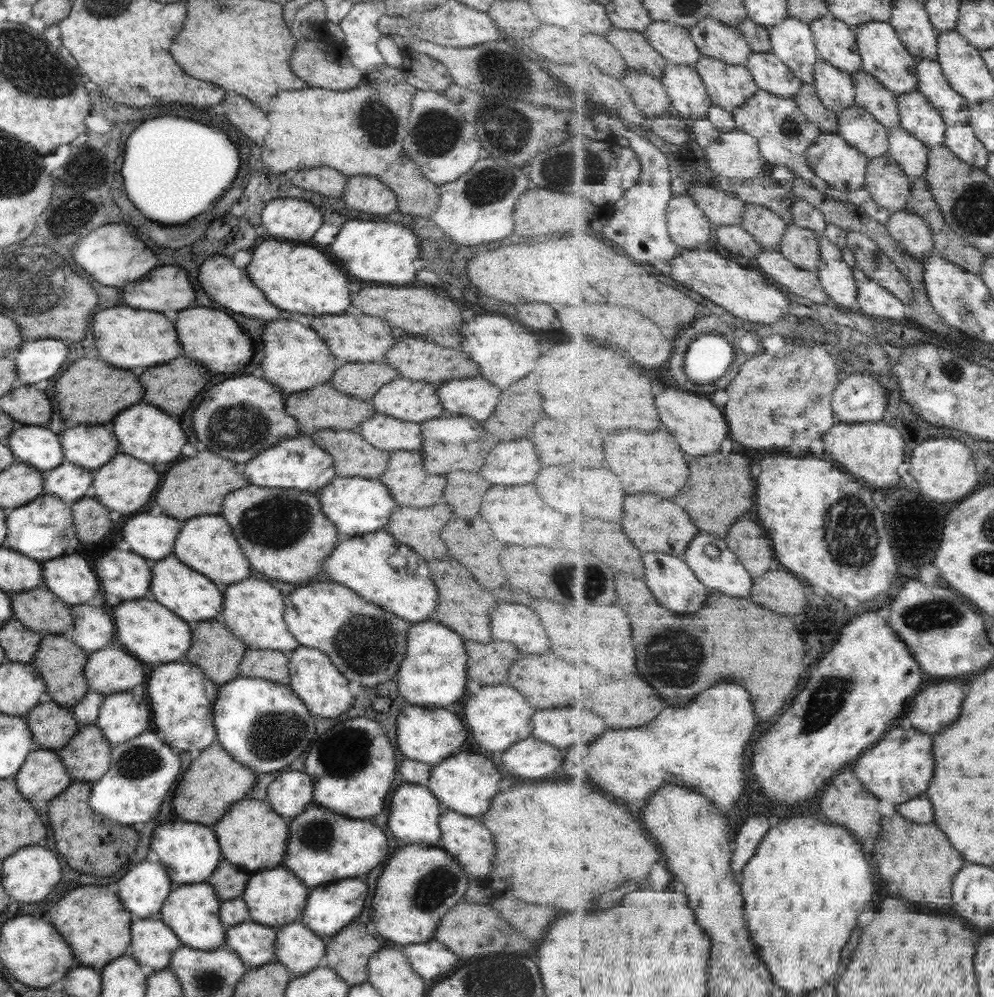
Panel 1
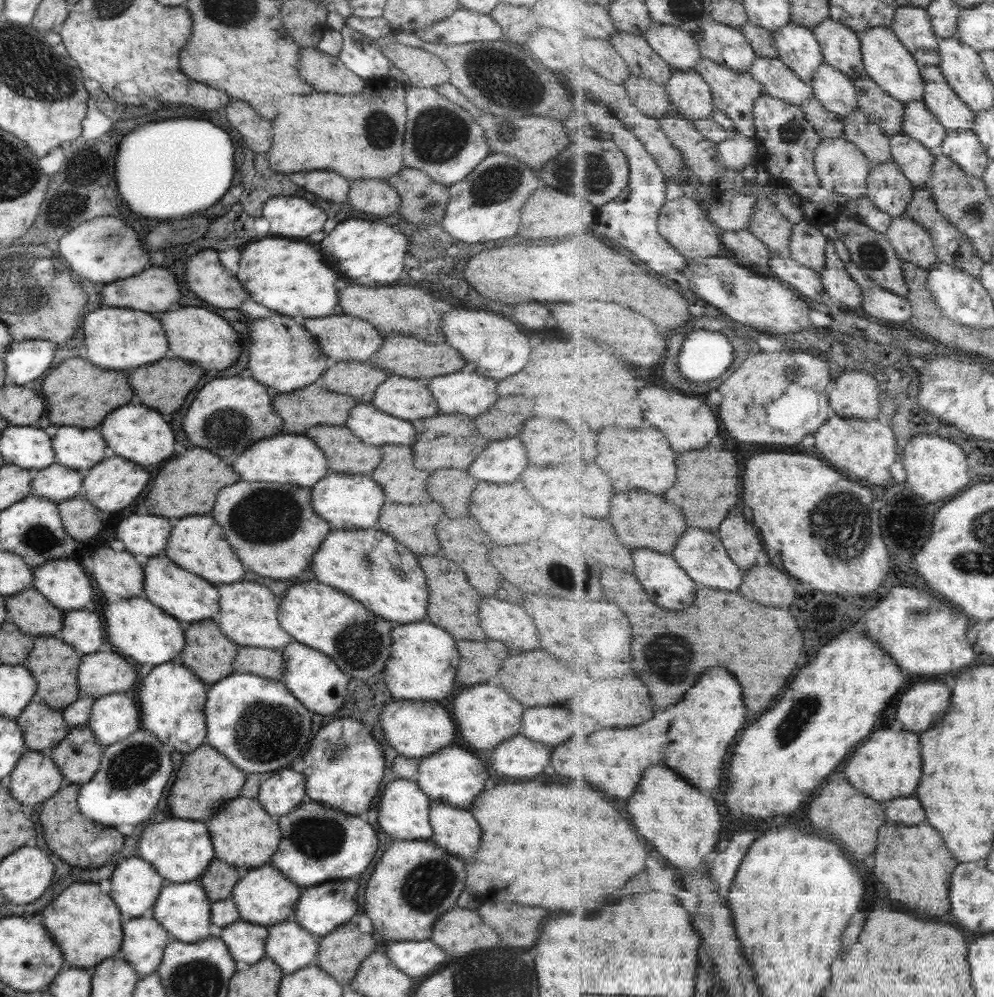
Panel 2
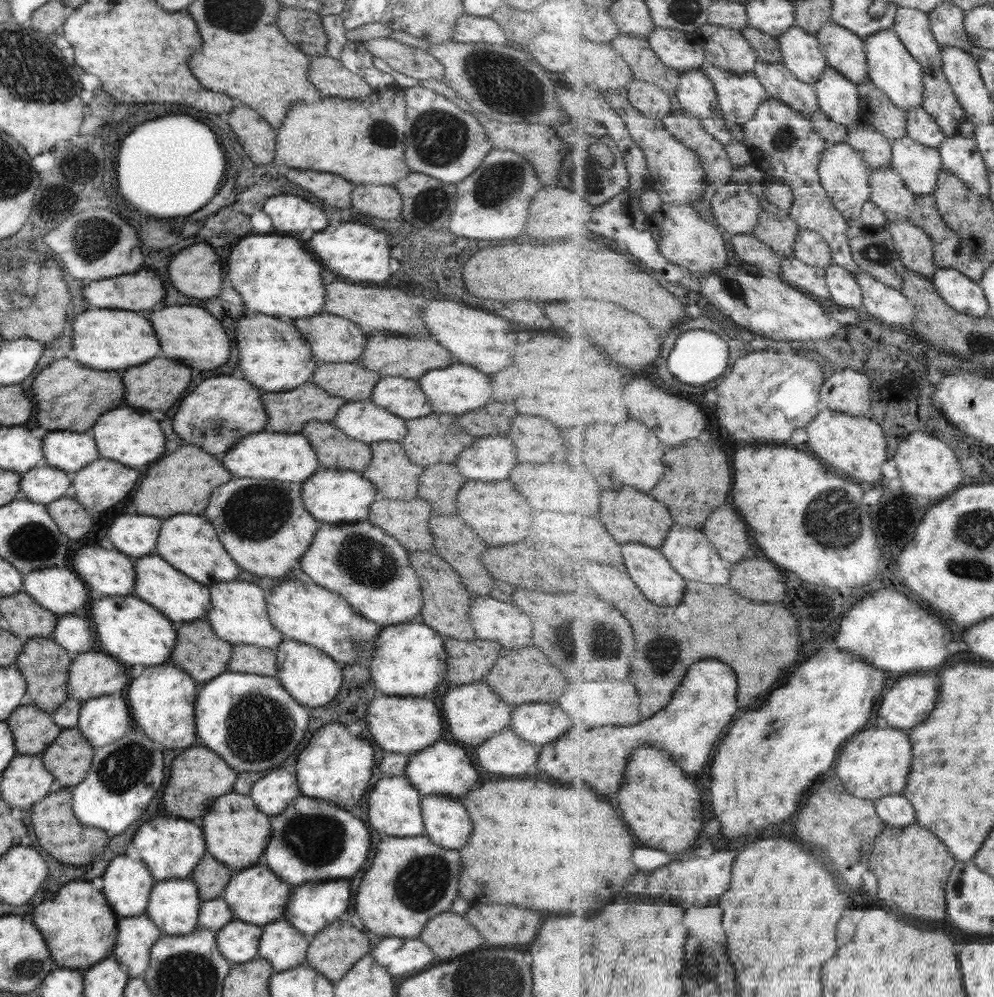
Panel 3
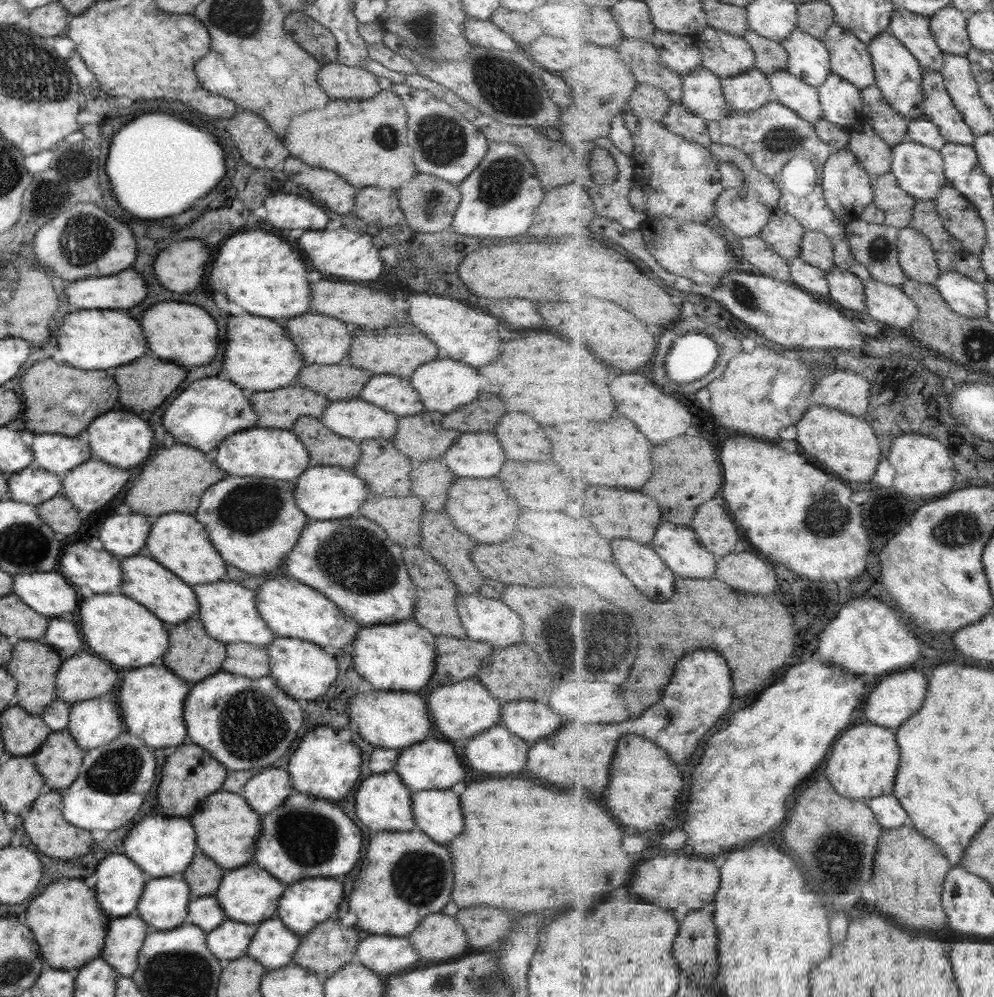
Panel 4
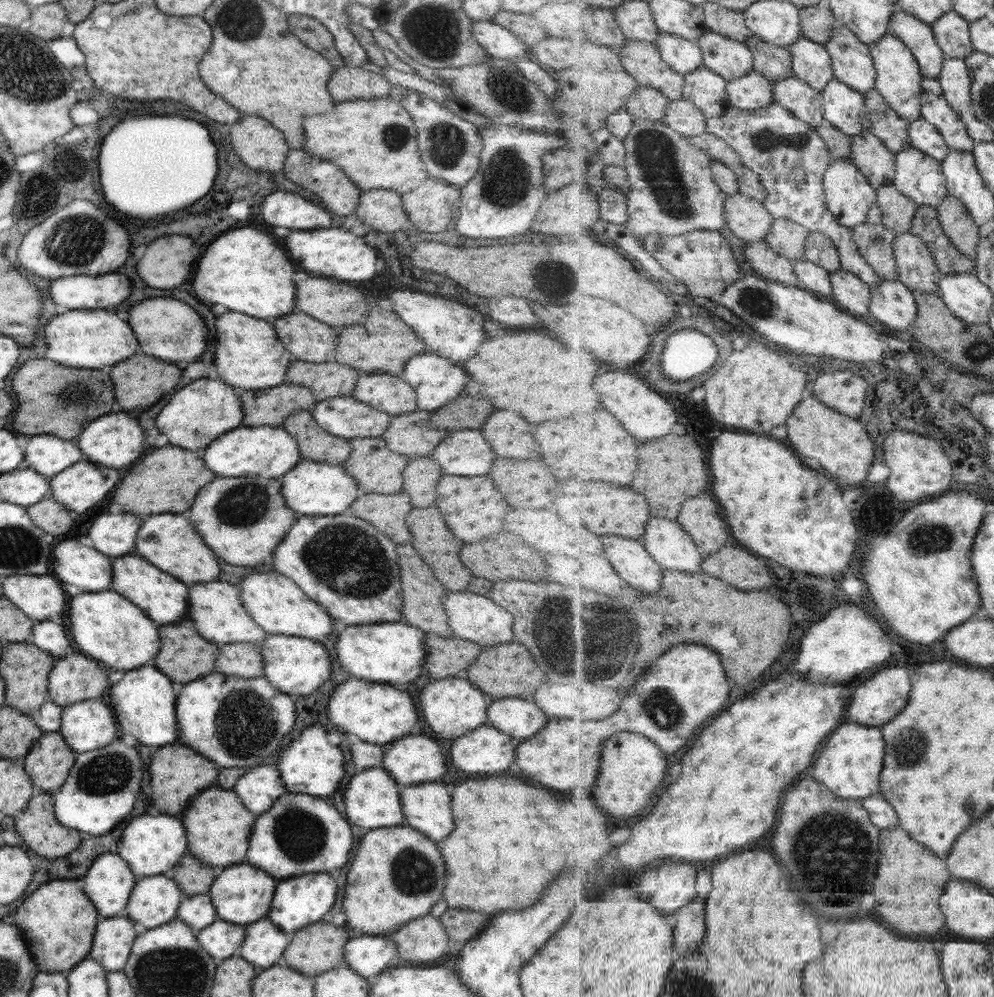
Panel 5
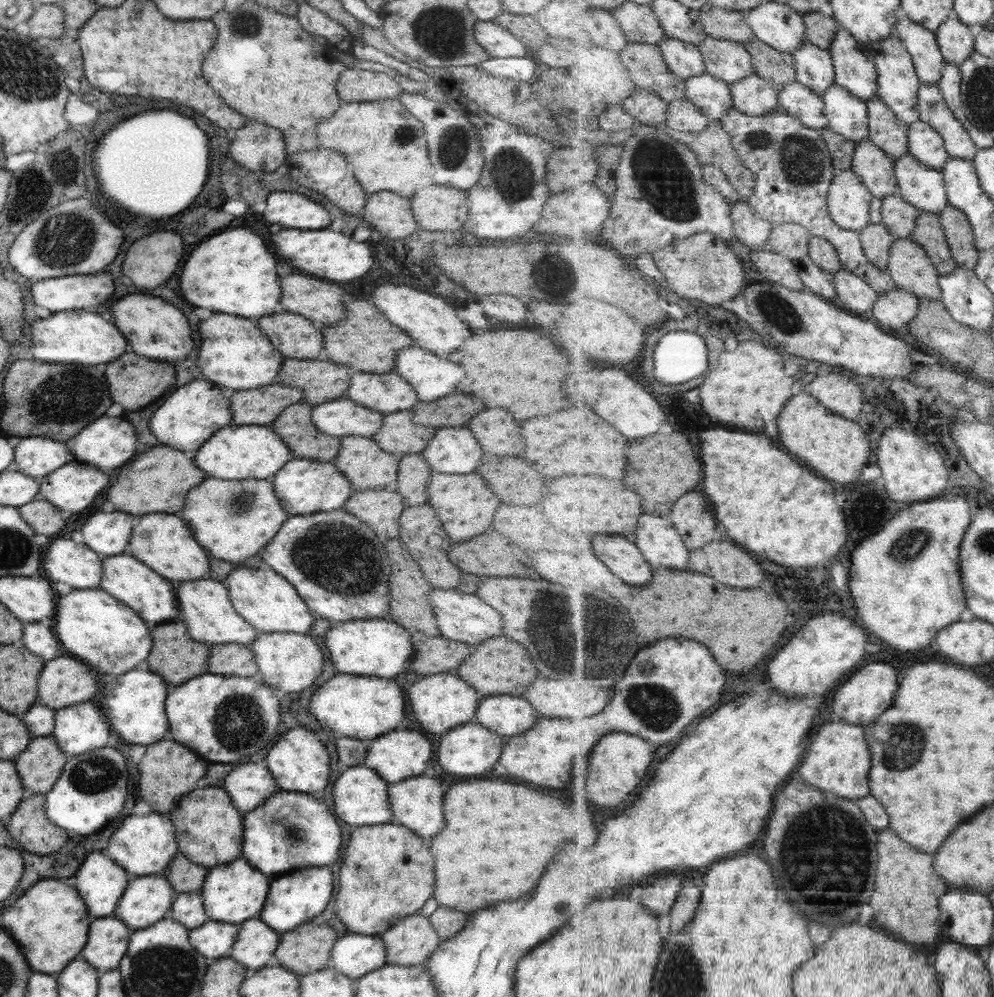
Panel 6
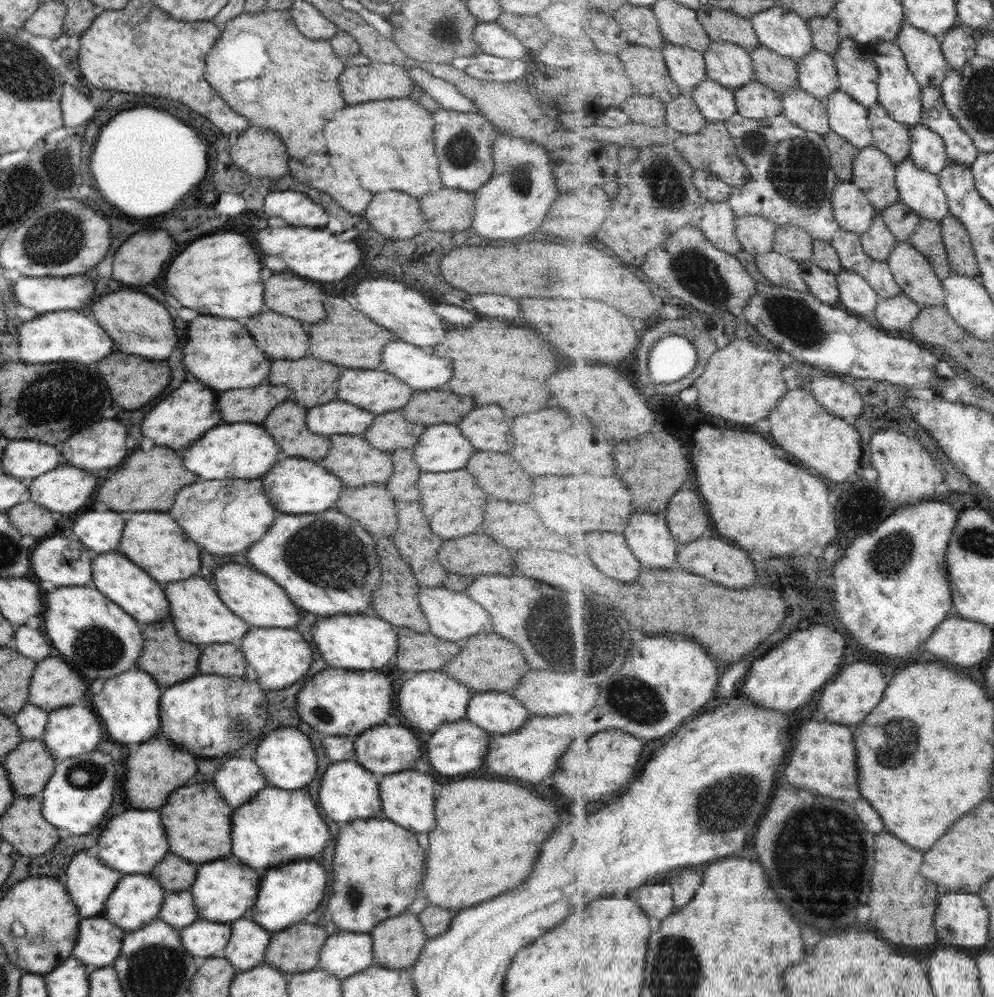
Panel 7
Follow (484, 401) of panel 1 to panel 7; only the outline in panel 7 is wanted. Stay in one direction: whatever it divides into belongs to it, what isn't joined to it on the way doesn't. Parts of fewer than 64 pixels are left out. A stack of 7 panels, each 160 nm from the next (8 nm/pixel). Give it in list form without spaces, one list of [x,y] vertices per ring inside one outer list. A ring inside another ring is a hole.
[[[388,342],[380,352],[383,368],[411,390],[431,390],[451,376],[451,362],[429,356],[405,342]]]

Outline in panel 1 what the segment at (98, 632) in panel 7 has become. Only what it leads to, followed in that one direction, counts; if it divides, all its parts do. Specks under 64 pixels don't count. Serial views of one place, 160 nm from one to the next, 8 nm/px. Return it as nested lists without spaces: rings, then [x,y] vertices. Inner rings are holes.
[[[129,600],[121,602],[109,612],[113,616],[114,634],[119,640],[119,644],[131,654],[135,659],[145,664],[159,662],[175,662],[183,658],[185,650],[189,648],[189,628],[183,620],[173,616],[169,610],[161,608],[157,602],[149,600]]]

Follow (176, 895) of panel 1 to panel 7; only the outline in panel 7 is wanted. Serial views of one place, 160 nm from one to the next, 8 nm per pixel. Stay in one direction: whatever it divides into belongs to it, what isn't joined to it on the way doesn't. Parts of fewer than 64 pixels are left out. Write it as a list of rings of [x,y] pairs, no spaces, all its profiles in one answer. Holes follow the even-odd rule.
[[[131,874],[119,878],[114,885],[99,916],[123,932],[144,928],[156,918],[164,898],[158,882],[141,874]]]

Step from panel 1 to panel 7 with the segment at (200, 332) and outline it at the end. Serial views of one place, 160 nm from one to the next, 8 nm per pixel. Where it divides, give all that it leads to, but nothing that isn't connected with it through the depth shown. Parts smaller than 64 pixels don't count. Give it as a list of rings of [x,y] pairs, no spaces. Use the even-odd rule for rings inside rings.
[[[121,290],[103,294],[97,302],[91,304],[91,310],[87,313],[93,314],[96,323],[113,340],[113,346],[125,354],[143,356],[147,360],[163,360],[177,342],[171,316],[165,312],[165,308],[139,292]]]

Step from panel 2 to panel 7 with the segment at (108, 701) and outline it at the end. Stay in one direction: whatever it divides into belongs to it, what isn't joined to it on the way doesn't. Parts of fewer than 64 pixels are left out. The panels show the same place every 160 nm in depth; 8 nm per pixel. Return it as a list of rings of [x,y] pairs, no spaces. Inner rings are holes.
[[[69,705],[47,713],[41,741],[46,751],[58,761],[93,751],[101,738],[105,738],[105,734],[101,722],[97,722],[97,716],[83,706]]]

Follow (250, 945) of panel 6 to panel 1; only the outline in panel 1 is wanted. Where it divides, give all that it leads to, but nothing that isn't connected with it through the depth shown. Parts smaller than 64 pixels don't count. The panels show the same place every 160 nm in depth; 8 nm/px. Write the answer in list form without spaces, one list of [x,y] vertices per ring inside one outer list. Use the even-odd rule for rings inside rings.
[[[299,921],[285,924],[285,926],[275,929],[273,960],[281,963],[287,969],[289,981],[293,980],[322,965],[323,940]]]

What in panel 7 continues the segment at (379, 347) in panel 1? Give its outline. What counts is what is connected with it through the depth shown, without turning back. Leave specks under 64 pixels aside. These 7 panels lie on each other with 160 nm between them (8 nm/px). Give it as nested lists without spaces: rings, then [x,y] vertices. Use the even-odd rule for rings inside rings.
[[[271,310],[255,314],[245,326],[259,352],[275,360],[299,360],[307,352],[307,336],[301,324]]]

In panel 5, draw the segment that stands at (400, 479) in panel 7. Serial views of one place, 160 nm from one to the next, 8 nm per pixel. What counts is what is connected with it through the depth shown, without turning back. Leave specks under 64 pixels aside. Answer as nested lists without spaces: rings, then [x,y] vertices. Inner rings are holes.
[[[431,456],[408,459],[402,470],[401,492],[407,493],[412,508],[425,508],[435,500],[435,484],[441,476]]]

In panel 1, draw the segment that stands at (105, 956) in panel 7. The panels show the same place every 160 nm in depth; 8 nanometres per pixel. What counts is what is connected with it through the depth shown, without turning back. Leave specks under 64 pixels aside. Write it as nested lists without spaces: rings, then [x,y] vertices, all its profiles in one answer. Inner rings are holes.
[[[144,918],[131,924],[131,957],[139,966],[149,966],[154,971],[165,969],[170,954],[180,944],[171,929],[159,918]]]

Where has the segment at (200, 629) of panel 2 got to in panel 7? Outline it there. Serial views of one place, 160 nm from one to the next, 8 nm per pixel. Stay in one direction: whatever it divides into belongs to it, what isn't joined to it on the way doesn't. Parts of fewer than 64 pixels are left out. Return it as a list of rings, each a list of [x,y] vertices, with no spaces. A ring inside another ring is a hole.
[[[153,622],[153,624],[141,624],[141,634],[143,634],[143,646],[141,646],[141,656],[135,660],[137,668],[147,672],[157,684],[169,686],[169,684],[181,683],[197,672],[197,656],[199,650],[197,646],[191,646],[175,636],[173,624],[171,622]]]

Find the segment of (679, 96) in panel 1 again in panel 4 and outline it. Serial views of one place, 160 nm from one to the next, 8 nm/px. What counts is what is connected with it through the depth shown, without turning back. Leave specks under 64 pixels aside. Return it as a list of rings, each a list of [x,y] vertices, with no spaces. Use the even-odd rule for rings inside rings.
[[[702,64],[683,75],[682,103],[707,121],[727,118],[733,110],[725,96],[721,79]]]

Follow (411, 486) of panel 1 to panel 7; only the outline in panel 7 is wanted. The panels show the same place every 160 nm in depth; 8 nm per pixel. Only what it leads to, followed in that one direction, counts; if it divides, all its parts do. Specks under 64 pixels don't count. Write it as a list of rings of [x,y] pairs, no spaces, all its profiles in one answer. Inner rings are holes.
[[[360,435],[331,436],[328,439],[330,450],[318,463],[321,468],[337,476],[345,488],[362,487],[369,483],[385,484],[392,471],[389,453],[376,450]]]

